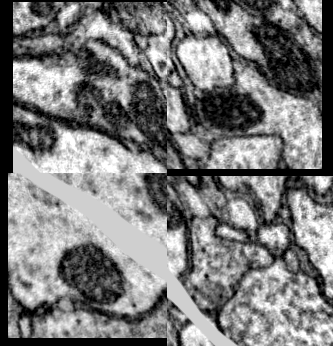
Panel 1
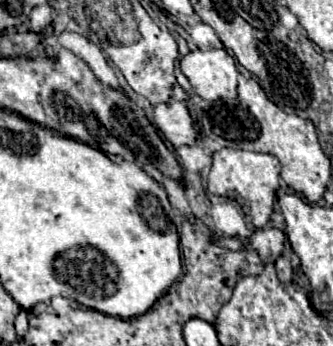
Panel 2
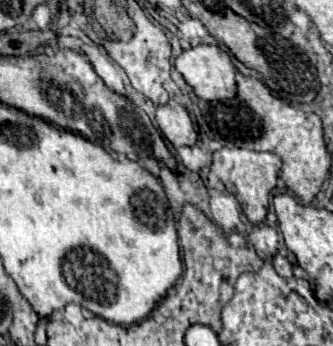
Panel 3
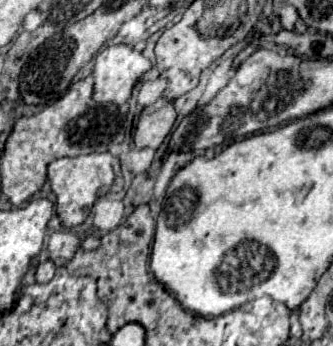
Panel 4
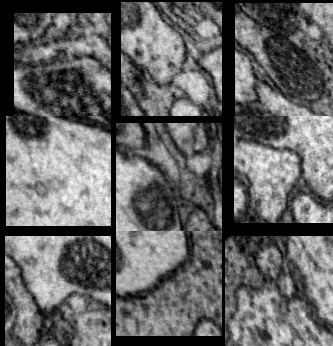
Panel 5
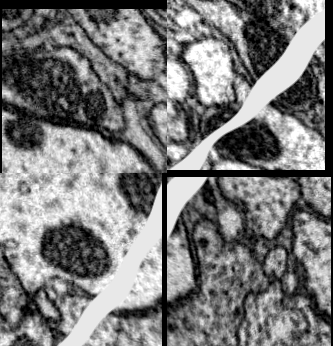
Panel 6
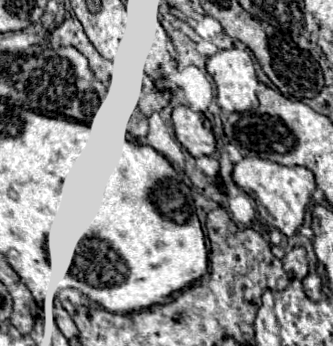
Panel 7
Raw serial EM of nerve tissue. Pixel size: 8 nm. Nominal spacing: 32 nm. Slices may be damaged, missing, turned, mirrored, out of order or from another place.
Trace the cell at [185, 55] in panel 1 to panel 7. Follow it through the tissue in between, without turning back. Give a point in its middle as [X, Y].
[234, 71]

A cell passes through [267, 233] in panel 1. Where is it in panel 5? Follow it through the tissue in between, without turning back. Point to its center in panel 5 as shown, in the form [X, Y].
[269, 259]

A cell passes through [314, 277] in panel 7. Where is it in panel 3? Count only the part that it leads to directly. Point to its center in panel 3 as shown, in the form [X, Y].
[282, 266]

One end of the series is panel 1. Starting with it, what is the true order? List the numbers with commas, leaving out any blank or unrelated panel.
1, 2, 3, 4, 5, 6, 7

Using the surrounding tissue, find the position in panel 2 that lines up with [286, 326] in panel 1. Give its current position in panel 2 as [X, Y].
[275, 338]

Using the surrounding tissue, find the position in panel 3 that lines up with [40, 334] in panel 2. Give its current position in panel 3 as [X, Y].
[56, 343]

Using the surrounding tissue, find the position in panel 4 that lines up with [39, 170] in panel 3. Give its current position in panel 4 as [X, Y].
[294, 174]

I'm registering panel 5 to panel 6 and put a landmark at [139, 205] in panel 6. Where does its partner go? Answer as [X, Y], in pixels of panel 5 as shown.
[150, 218]

